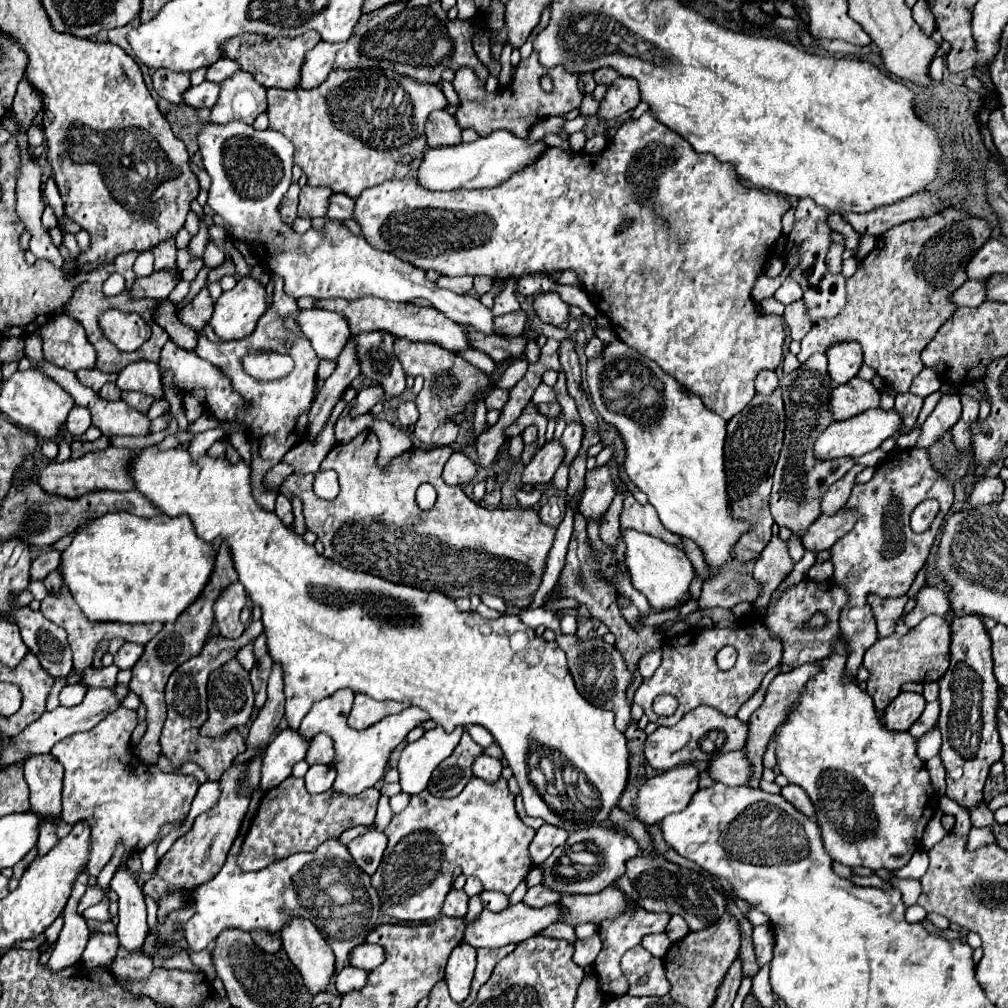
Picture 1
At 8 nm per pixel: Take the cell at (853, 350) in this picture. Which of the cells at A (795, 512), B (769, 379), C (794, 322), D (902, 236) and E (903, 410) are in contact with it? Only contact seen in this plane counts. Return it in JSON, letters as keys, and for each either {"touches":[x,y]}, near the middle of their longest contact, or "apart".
{"A":{"touches":[827,370]},"B":"apart","C":"apart","D":{"touches":[849,340]},"E":"apart"}

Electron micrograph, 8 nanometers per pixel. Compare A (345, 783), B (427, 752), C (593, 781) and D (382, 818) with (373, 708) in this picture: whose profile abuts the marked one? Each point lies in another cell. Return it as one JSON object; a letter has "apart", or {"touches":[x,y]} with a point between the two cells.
{"A":{"touches":[372,724]},"B":"apart","C":{"touches":[383,699]},"D":"apart"}

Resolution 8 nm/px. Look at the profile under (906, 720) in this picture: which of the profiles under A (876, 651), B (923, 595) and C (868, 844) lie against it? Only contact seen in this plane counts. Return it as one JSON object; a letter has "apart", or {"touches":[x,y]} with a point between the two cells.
{"A":{"touches":[890,702]},"B":"apart","C":{"touches":[887,727]}}

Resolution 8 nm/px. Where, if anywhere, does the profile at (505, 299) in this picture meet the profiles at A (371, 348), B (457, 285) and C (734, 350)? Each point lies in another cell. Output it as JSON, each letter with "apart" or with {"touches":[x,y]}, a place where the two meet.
{"A":"apart","B":"apart","C":{"touches":[510,278]}}

